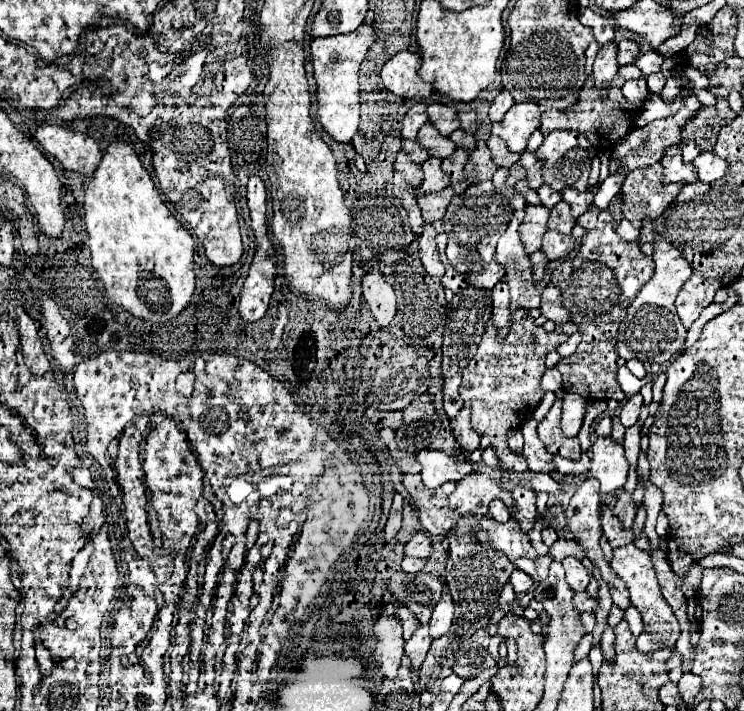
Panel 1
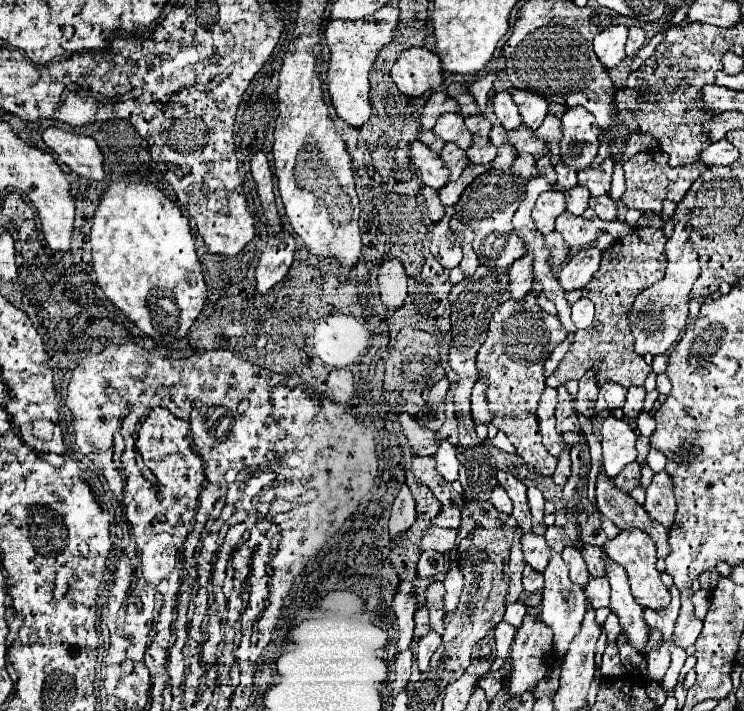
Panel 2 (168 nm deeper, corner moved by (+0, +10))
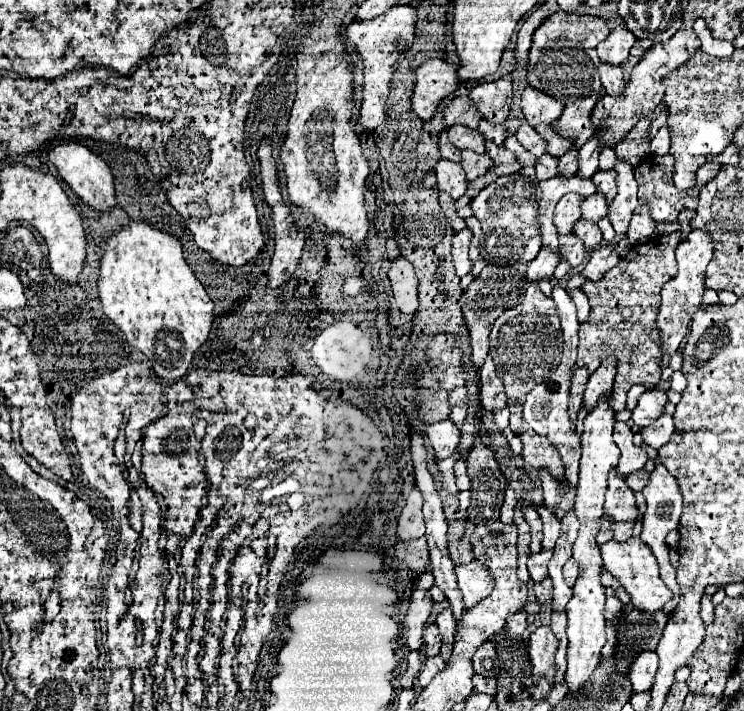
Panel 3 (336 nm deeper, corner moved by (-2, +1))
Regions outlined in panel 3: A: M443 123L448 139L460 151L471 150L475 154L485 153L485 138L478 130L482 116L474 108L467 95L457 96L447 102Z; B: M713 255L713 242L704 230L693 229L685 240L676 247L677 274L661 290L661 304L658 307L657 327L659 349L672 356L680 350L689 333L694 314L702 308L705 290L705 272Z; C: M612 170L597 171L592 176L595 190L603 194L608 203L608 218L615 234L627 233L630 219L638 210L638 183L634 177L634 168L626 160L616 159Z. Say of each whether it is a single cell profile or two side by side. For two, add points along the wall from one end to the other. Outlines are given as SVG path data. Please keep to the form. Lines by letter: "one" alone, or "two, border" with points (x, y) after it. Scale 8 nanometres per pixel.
A: two, border (447, 129), (454, 124), (467, 125), (477, 129)
B: one
C: two, border (613, 169), (616, 192), (608, 204)

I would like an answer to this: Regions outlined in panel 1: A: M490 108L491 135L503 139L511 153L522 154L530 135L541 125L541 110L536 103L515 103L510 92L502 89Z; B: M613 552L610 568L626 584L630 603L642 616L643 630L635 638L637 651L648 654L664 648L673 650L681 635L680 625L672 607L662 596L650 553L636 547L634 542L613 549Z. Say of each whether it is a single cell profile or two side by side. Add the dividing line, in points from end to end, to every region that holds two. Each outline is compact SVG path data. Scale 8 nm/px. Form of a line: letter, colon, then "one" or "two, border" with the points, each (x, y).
A: two, border (514, 102), (505, 111), (502, 118), (490, 123)
B: one

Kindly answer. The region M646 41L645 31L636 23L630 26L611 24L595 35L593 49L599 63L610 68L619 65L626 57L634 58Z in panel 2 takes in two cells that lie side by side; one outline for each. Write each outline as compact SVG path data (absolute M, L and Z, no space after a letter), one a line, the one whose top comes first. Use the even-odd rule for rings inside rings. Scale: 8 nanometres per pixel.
M636 23L629 26L629 35L625 44L625 53L627 57L634 58L641 47L646 43L645 31Z
M611 24L595 35L593 49L601 65L606 68L614 67L627 57L625 44L628 35L629 26L619 24Z

